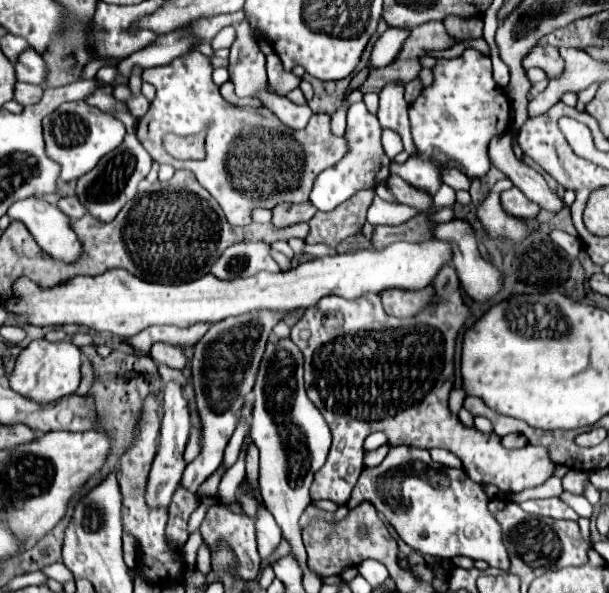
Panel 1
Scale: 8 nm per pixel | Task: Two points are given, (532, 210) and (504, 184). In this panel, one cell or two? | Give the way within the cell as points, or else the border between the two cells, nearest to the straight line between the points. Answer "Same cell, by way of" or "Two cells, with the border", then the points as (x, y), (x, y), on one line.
Two cells, with the border (514, 186), (510, 190), (502, 192), (501, 205), (503, 209), (508, 214), (519, 219), (537, 218)

